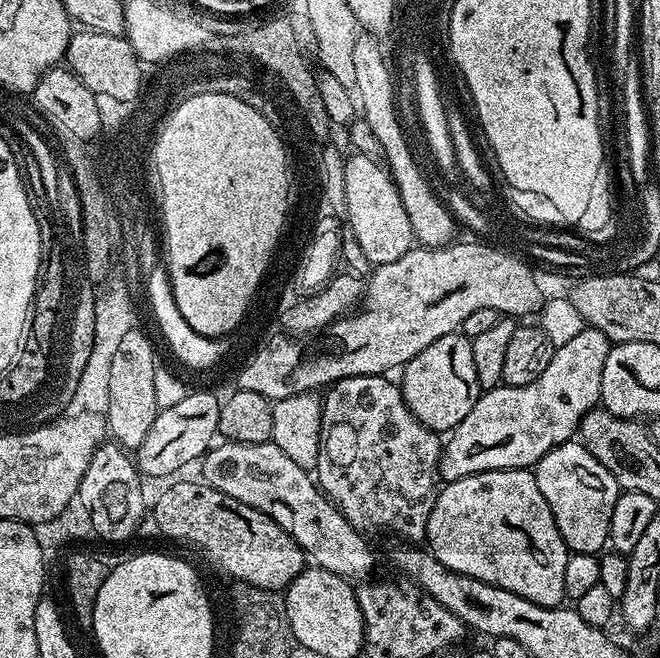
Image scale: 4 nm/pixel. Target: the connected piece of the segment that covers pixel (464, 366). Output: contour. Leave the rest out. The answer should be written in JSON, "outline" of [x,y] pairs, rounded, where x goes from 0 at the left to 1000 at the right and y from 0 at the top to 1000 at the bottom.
{"outline":[[[688,503],[664,514],[664,520],[652,520],[645,532],[627,538],[627,544],[621,544],[621,550],[612,555],[605,567],[603,582],[606,597],[612,602],[612,616],[621,622],[624,634],[635,644],[662,660],[683,657],[694,647],[694,641],[700,641],[700,635],[706,635],[706,629],[712,629],[712,623],[718,623],[718,611],[724,611],[730,594],[724,581],[724,562],[718,562],[718,532],[714,515],[695,503]]]}

